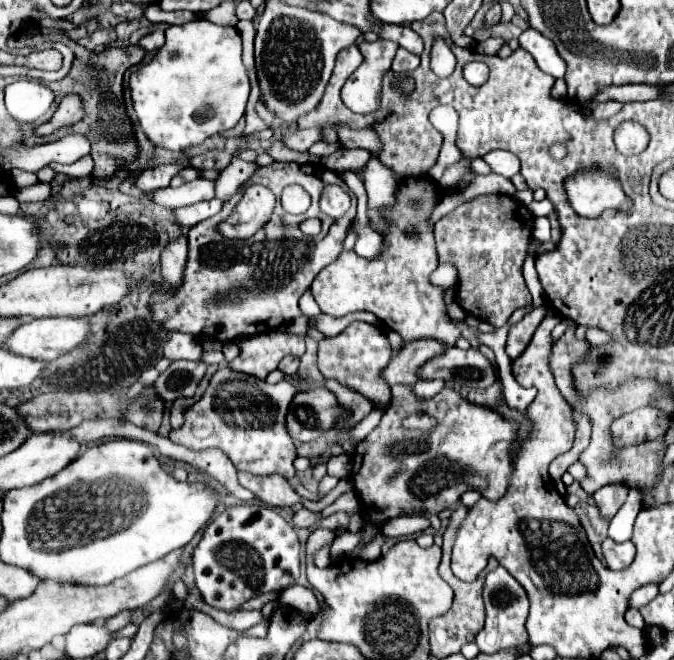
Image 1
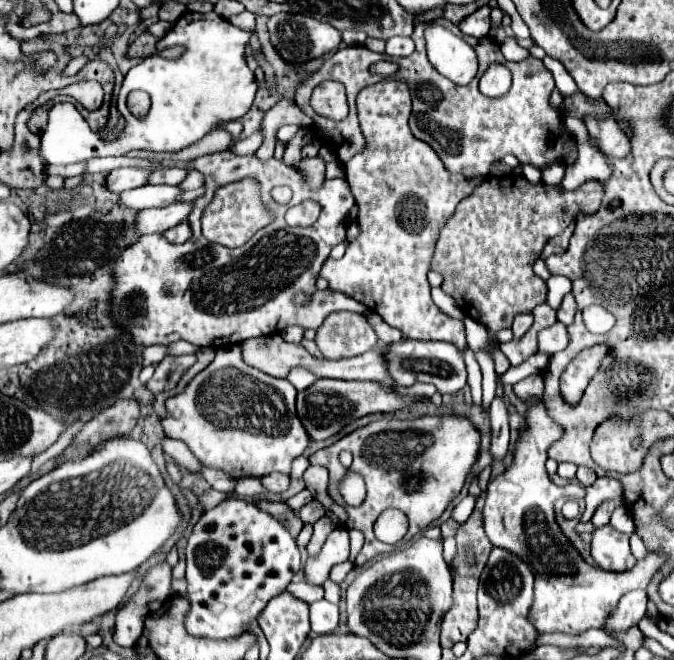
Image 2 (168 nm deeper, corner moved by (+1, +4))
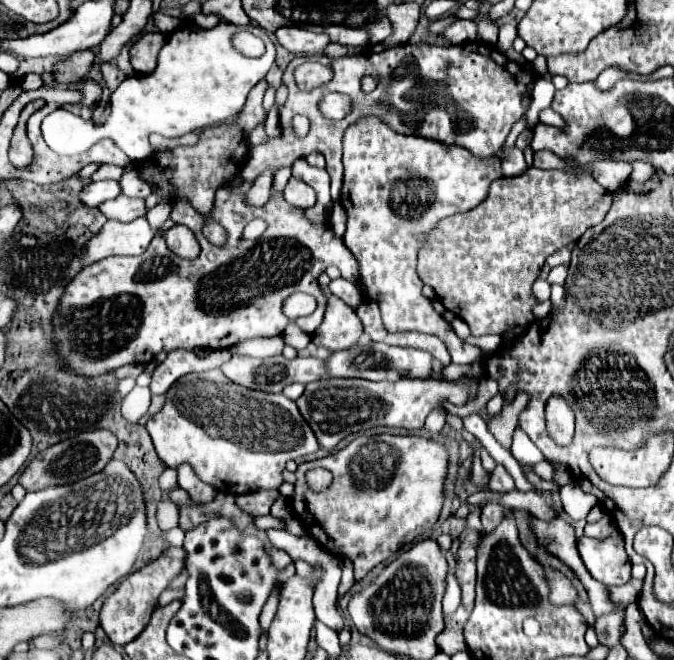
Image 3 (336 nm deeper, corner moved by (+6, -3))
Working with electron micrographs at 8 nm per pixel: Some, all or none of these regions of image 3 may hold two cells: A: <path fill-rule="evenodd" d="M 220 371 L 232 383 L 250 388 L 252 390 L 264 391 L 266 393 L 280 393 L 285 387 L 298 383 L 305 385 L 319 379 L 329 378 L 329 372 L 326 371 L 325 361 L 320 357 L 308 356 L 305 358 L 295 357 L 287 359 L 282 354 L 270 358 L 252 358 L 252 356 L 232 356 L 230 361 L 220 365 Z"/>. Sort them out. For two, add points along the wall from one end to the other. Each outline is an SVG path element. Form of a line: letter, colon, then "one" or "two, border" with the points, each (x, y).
A: one

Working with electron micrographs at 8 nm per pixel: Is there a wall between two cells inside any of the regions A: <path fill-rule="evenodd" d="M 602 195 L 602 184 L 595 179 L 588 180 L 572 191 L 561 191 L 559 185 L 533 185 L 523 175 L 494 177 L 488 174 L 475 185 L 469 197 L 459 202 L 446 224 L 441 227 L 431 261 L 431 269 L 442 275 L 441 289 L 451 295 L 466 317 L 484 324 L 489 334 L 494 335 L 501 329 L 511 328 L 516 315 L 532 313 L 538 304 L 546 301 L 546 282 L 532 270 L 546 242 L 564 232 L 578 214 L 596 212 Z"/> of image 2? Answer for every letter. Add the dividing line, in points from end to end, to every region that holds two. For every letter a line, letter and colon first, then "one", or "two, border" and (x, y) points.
A: one

